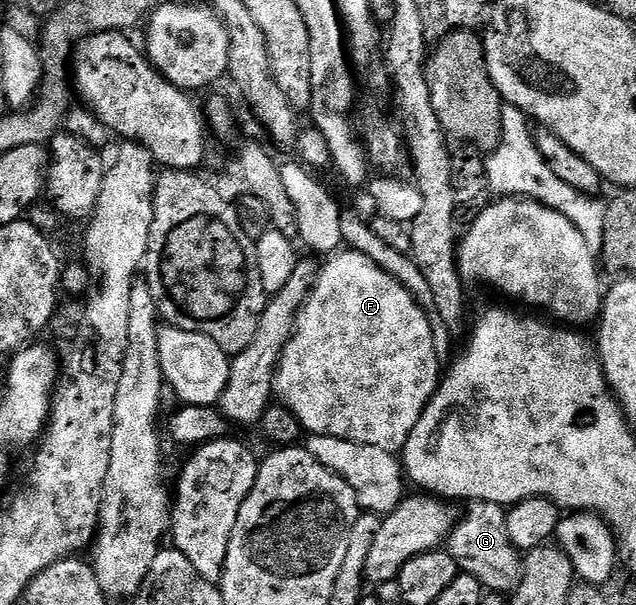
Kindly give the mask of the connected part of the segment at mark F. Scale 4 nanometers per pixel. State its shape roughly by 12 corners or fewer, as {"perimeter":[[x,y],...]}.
{"perimeter":[[323,264],[274,374],[310,435],[397,454],[438,389],[426,312]]}

